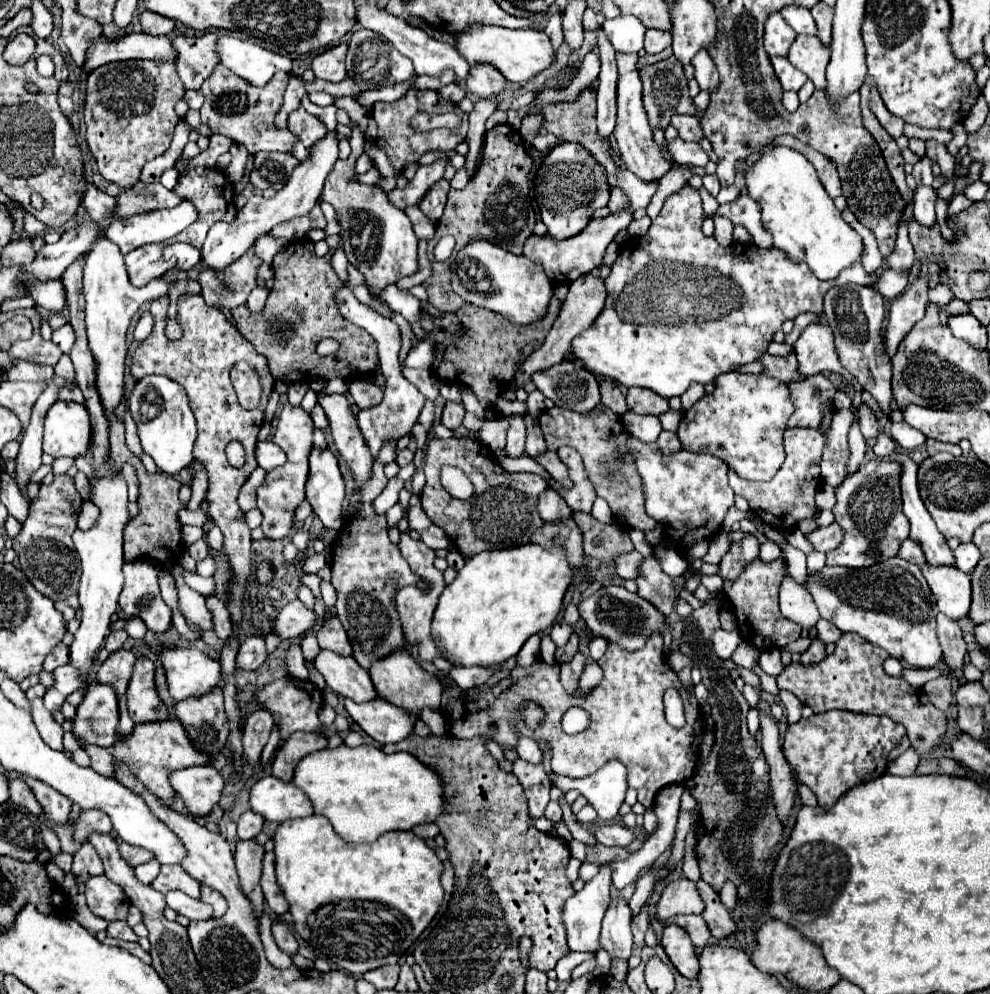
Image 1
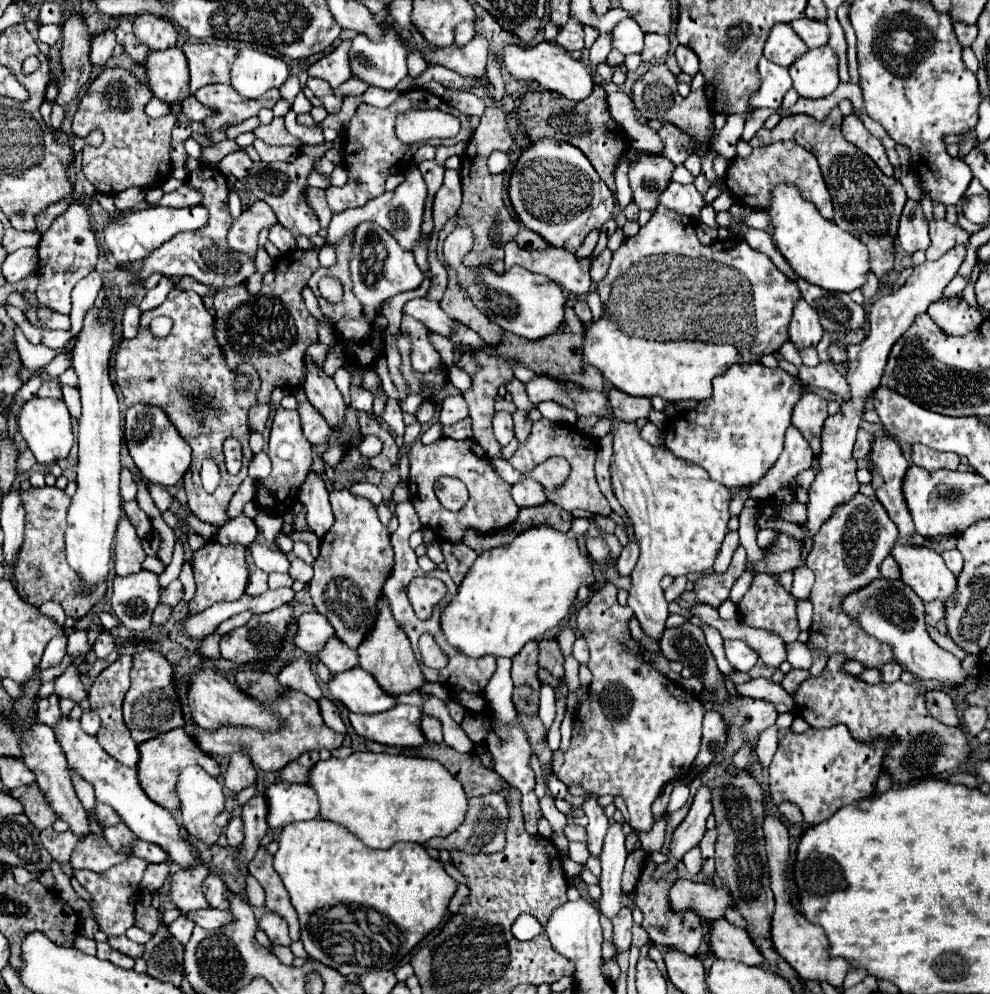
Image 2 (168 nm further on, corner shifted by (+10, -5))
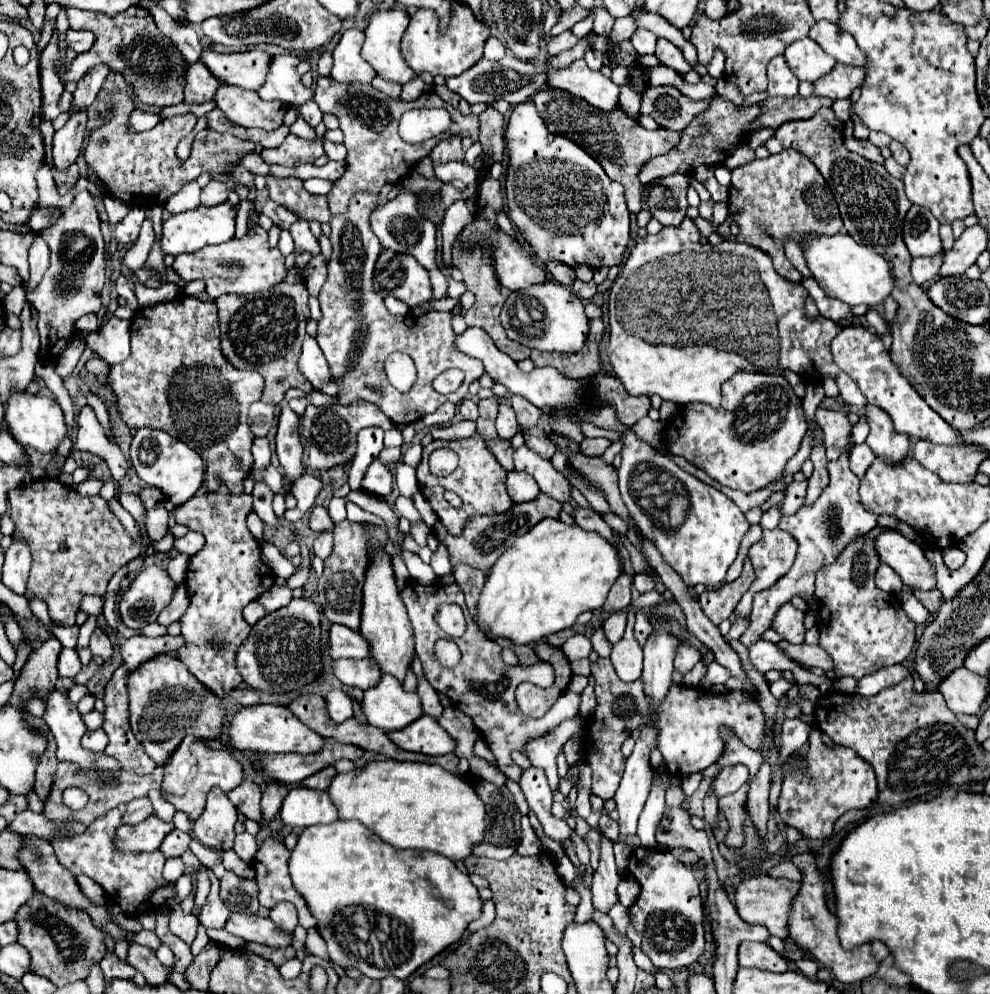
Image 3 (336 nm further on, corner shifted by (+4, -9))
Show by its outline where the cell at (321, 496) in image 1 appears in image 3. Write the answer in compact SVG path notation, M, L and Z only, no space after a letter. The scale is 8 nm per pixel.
M318 505L318 507L312 509L310 527L312 527L314 531L318 531L318 533L322 533L322 531L332 531L332 529L334 529L332 517L330 517L330 513L328 513L326 507L320 507L320 505Z

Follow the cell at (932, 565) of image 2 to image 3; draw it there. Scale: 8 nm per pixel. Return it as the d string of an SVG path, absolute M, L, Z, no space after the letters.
M896 531L878 535L876 549L880 561L890 565L902 579L904 585L920 591L936 589L934 565L926 559L924 549L914 541L902 537Z

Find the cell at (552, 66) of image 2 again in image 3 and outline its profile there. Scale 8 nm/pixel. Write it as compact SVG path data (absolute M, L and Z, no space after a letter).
M582 59L564 69L554 69L548 65L546 77L552 89L560 89L574 97L580 97L602 111L612 111L618 105L620 87L604 77L600 71L592 71Z

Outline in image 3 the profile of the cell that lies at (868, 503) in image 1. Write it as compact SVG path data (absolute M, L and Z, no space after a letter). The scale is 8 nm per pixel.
M868 535L854 539L854 543L838 555L838 561L830 567L820 567L816 575L816 597L820 601L820 647L832 657L836 677L850 675L854 679L862 679L882 667L902 663L908 659L916 641L914 623L906 617L900 599L894 607L894 595L878 589L874 583L874 575L880 567L874 543L876 539Z

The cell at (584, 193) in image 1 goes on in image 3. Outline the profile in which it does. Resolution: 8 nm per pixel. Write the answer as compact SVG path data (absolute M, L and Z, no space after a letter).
M532 101L514 107L506 123L506 147L510 165L506 171L506 201L512 223L520 229L524 239L532 245L540 261L556 259L570 267L574 265L616 265L626 253L630 241L630 211L624 201L624 187L608 179L600 163L590 157L574 141L554 135L546 129Z

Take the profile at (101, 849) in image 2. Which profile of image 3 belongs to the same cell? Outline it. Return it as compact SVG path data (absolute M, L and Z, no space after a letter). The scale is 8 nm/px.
M150 815L138 825L122 825L114 835L114 845L118 851L138 853L138 851L156 851L162 839L174 829L172 823L164 823L156 815Z

